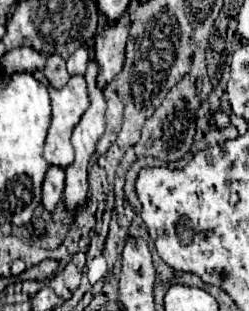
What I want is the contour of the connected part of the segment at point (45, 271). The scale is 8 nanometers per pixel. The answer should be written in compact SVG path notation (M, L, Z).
M47 259L47 261L41 261L39 265L33 265L31 269L23 271L23 273L19 275L19 281L27 281L27 279L43 281L43 279L51 277L55 271L57 271L57 261L53 261L53 259Z

